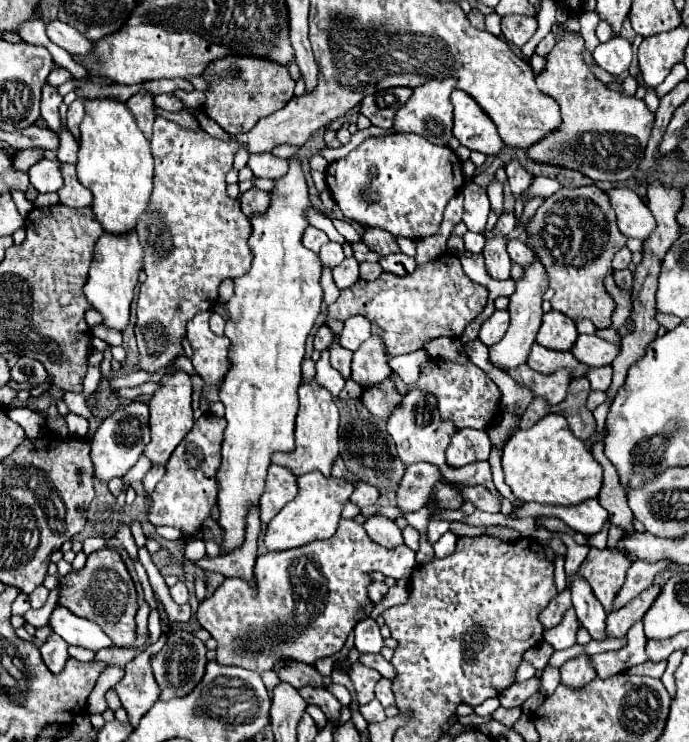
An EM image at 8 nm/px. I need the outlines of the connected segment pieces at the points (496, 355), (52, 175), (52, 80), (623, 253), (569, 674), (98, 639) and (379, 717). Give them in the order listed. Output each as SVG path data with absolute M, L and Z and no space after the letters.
M536 259L528 269L524 269L524 277L520 281L516 281L516 293L510 297L510 327L504 335L502 341L498 341L496 345L490 347L490 363L502 371L510 371L516 369L520 365L524 365L528 361L530 349L536 341L536 333L542 325L542 295L548 289L548 279L544 273L542 263Z
M42 159L36 165L32 165L28 175L30 183L38 189L38 193L52 193L64 185L60 165L62 163L58 159Z
M56 67L56 69L48 75L48 83L54 85L54 87L58 87L58 85L62 85L62 83L66 83L66 81L72 81L72 75L70 75L66 69L62 69L62 67Z
M622 247L622 249L614 255L614 259L612 259L612 267L614 267L614 269L624 269L624 267L628 267L630 255L632 255L632 253L630 253L626 247Z
M576 655L574 659L566 661L560 667L560 675L562 675L562 685L578 689L588 685L596 677L596 669L590 661L590 655Z
M56 605L54 609L50 617L50 625L54 633L58 633L68 645L78 645L90 651L100 651L112 645L108 635L96 623L76 617L74 613L70 613L60 605Z
M370 701L368 705L362 705L360 707L360 713L362 717L368 721L368 723L378 723L378 721L384 721L386 715L384 715L384 707L380 705L380 701Z

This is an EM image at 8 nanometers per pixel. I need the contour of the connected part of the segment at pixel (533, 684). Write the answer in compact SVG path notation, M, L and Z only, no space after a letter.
M532 677L528 681L522 681L522 683L514 683L512 687L504 689L500 693L500 707L522 707L522 703L540 691L540 679L538 677Z

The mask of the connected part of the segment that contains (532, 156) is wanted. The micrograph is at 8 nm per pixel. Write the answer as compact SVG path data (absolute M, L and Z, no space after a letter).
M564 35L548 55L546 69L536 77L538 89L560 105L562 125L530 145L526 155L534 163L568 167L594 181L626 181L644 157L654 115L642 99L616 93L598 81L584 63L582 51L582 35Z

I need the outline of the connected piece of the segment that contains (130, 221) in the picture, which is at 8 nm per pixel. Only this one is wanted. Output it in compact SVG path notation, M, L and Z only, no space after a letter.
M88 99L84 103L86 115L80 125L80 151L78 151L78 179L92 191L92 211L108 233L126 233L136 229L140 213L152 195L154 159L150 141L142 135L130 109L116 99Z

